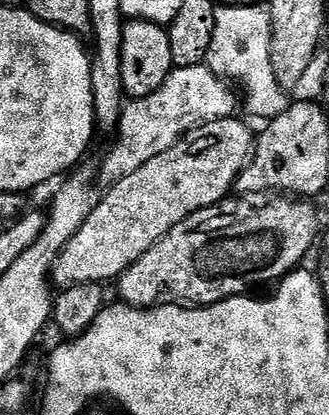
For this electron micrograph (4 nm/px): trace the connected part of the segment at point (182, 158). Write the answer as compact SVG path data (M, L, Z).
M238 117L217 119L211 123L192 129L182 138L182 142L172 149L160 153L160 157L152 157L148 165L140 165L136 173L128 173L119 183L115 183L103 194L102 200L92 209L88 221L80 225L80 233L68 241L68 245L58 254L52 272L52 283L55 288L65 289L75 287L78 283L101 283L103 285L117 280L132 264L140 261L164 233L168 233L180 221L192 217L200 209L208 209L221 203L235 190L238 174L250 162L256 142L255 132L250 132L246 123L241 123Z

